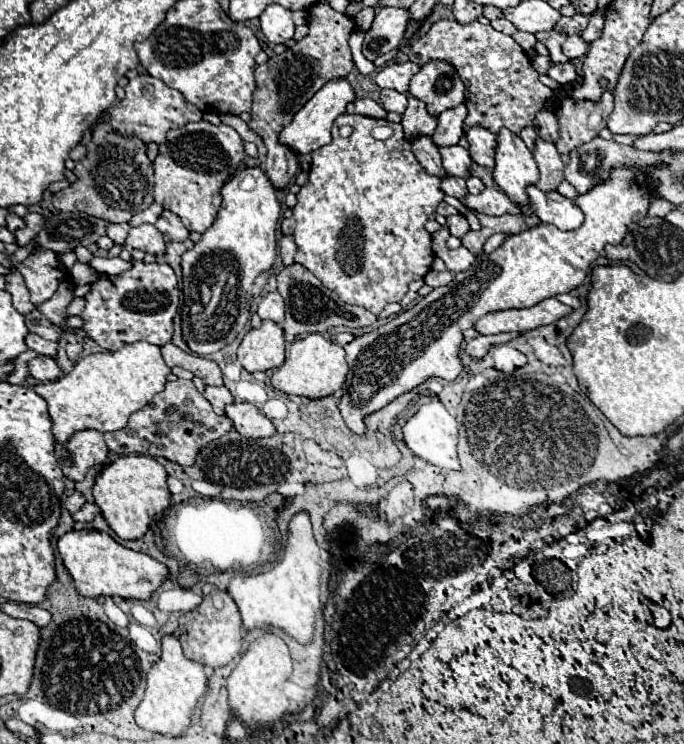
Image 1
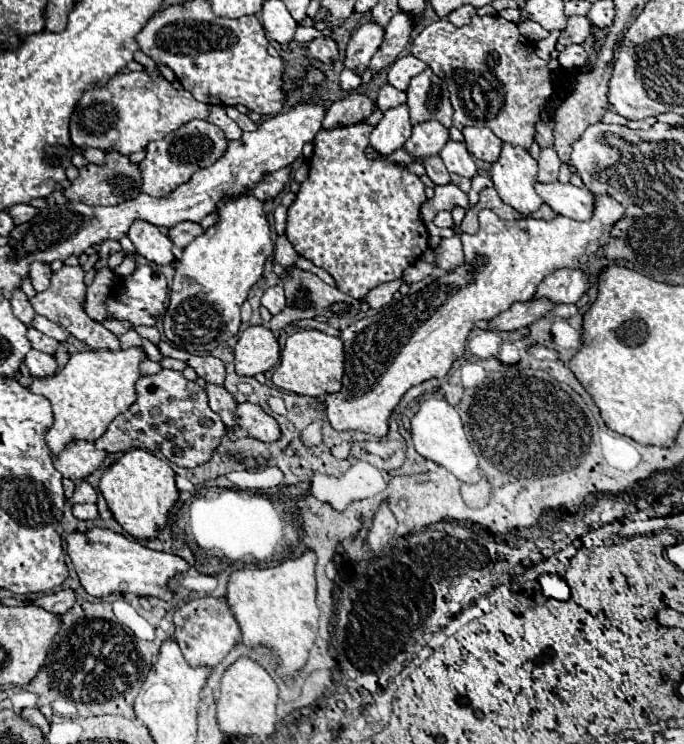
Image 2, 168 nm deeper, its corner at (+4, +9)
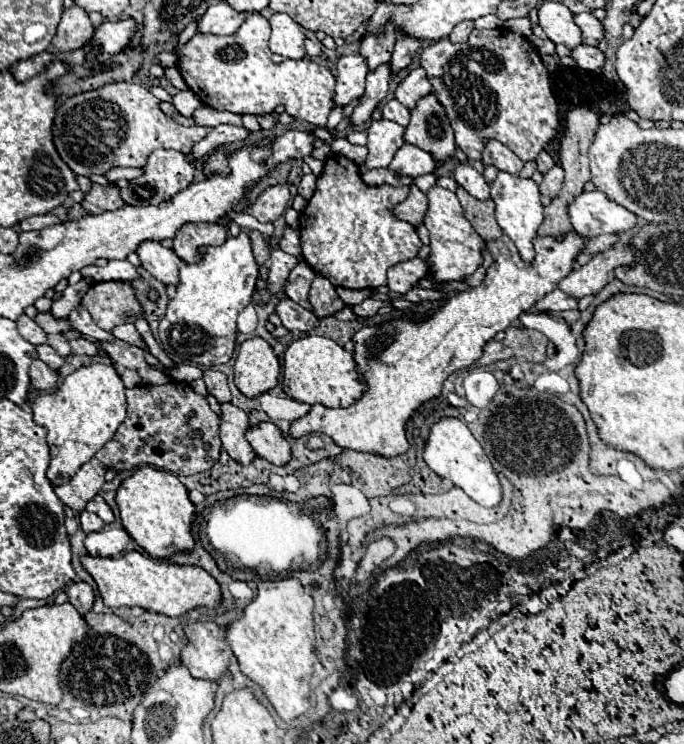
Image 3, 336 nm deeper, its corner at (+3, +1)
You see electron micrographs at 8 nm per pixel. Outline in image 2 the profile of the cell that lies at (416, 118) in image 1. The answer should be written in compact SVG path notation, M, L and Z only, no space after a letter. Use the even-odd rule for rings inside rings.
M401 104L383 114L379 124L371 132L369 142L379 154L393 154L405 144L405 140L409 140L411 128L413 126L409 122L409 108Z

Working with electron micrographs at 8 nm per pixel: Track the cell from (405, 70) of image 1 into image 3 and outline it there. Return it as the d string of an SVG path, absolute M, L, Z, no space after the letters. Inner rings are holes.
M414 68L410 70L410 74L398 84L396 88L396 100L400 104L404 104L406 108L414 108L416 100L420 100L422 96L432 92L432 84L426 78L426 70L424 68Z

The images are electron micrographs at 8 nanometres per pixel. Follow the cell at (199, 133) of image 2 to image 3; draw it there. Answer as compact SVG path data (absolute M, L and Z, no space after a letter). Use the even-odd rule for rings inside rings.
M154 150L144 166L144 174L130 180L130 188L122 190L122 198L126 204L160 204L186 186L192 184L196 172L196 160L190 160L188 154L174 152L174 150Z

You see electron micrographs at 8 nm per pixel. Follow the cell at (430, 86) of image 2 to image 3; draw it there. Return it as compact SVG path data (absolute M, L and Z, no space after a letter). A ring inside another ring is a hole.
M426 94L412 108L412 118L404 132L404 140L430 152L434 160L448 160L454 156L454 130L436 94Z

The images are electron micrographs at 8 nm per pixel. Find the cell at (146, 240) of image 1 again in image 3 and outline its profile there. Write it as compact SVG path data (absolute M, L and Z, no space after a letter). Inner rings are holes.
M144 240L136 248L136 254L142 262L142 268L150 272L156 280L164 282L166 286L178 284L178 270L180 270L182 260L176 256L174 250L164 248L160 242Z

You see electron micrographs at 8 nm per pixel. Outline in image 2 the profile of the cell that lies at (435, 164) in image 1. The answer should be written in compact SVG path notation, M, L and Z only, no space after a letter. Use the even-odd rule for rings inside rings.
M431 156L431 158L427 158L425 162L423 162L423 166L425 166L425 170L427 170L427 176L431 178L431 182L433 184L449 184L451 180L449 180L449 172L447 172L447 168L445 168L445 164L443 164L443 160L439 158L439 156Z

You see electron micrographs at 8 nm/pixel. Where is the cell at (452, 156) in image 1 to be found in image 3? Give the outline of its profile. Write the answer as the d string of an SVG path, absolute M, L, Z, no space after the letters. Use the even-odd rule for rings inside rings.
M466 162L456 164L456 168L454 168L454 180L466 192L470 192L476 198L480 198L480 200L490 198L490 186L484 182L484 176L478 170L474 170L470 164L466 164Z

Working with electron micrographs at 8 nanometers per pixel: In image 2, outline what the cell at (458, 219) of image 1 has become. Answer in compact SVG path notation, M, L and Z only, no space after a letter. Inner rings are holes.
M453 226L453 232L455 232L455 236L443 240L437 246L437 256L439 256L437 258L437 268L445 270L445 272L451 272L465 262L463 246L461 246L461 240L459 240L459 228Z

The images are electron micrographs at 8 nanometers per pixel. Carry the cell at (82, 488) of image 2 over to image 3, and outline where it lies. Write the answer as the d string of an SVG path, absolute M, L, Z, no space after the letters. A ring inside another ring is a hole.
M100 494L94 496L94 500L90 500L90 504L86 504L86 510L98 514L104 522L112 522L112 520L114 520L114 514L112 514L110 506L104 502L104 498L102 498Z

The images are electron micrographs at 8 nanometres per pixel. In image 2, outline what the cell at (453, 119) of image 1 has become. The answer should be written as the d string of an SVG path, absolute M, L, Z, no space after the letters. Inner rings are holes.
M431 120L413 126L413 134L405 142L403 150L409 152L415 158L415 162L423 162L429 156L437 156L447 140L449 140L449 130L441 128L441 124Z

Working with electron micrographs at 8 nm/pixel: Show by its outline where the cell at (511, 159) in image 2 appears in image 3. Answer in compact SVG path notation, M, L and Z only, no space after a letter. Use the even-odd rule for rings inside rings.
M498 172L496 180L490 184L490 194L496 204L496 220L498 226L504 230L504 234L510 236L510 240L516 244L520 256L526 262L532 262L534 258L534 246L532 240L536 236L536 230L540 228L544 216L542 216L542 204L540 204L540 192L538 184L532 178L520 178L510 172Z

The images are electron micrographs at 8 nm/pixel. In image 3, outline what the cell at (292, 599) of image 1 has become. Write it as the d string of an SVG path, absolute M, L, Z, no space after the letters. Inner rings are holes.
M298 578L258 582L258 594L242 616L226 628L226 638L242 674L254 680L274 704L282 720L294 720L310 708L310 676L316 662L312 620L314 600Z

